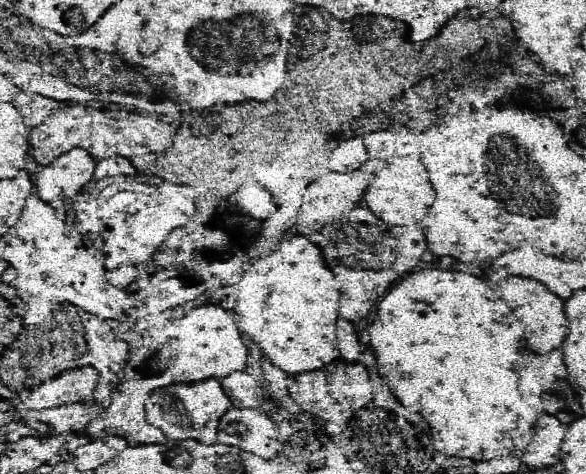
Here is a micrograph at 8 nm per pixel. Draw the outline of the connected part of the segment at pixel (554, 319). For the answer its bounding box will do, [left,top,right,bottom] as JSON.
[494,275,568,353]

